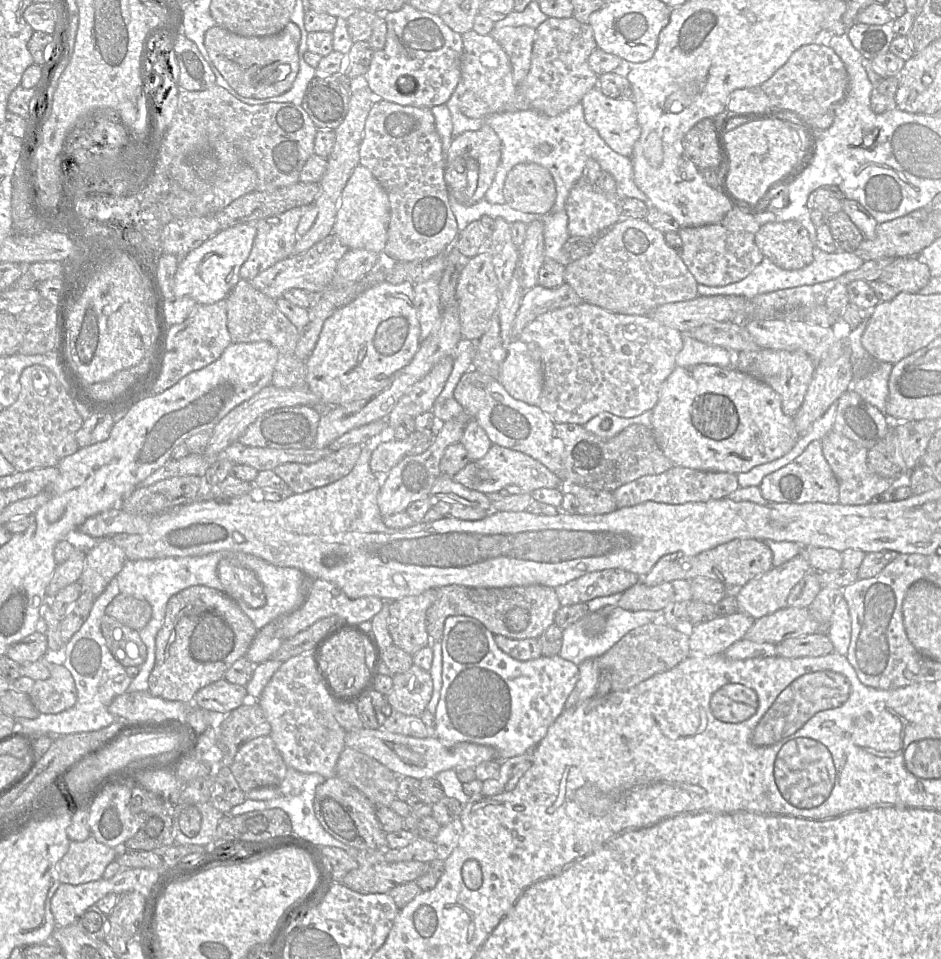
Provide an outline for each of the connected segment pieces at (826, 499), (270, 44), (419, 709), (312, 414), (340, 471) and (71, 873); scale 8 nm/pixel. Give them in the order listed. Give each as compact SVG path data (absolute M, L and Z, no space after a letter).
M820 440L811 442L793 462L766 475L759 488L769 503L839 503L839 484L823 455Z
M290 21L277 34L262 37L244 37L218 25L205 32L204 46L216 69L227 83L247 98L269 98L287 92L299 71L299 27Z
M413 664L406 672L394 674L392 681L393 687L386 695L392 711L420 717L433 692L430 672Z
M291 406L269 410L259 416L238 442L245 446L273 448L273 449L309 449L313 447L321 410L311 406Z
M351 445L332 451L311 464L286 463L273 471L296 494L331 484L348 475L355 466L362 446Z
M92 835L82 842L70 841L68 851L58 864L60 883L79 885L102 879L108 864L117 859L118 850L98 842Z

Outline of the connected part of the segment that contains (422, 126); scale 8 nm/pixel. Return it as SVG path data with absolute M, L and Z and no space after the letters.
M376 99L366 119L359 157L359 164L370 170L389 199L390 220L383 259L410 262L446 254L460 231L449 203L449 191L444 180L445 156L431 109Z

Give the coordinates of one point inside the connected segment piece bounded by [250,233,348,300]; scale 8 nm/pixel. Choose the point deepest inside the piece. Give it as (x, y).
(313, 270)

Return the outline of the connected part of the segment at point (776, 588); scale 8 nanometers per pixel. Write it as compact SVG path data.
M803 548L803 551L792 559L780 566L773 567L768 572L746 583L736 596L739 607L738 611L752 617L754 620L757 620L786 607L787 598L791 590L810 571L811 567Z

